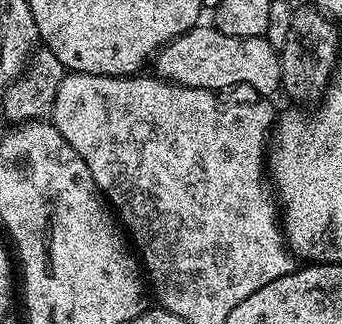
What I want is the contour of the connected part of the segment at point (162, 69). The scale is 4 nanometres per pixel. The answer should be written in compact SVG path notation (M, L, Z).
M200 24L191 30L186 30L181 36L173 41L167 42L159 49L153 59L154 73L165 82L172 82L178 86L189 88L201 88L212 92L224 92L230 86L248 86L256 90L256 95L271 96L271 94L282 87L282 60L280 51L267 43L266 37L262 38L238 38L237 36L225 36L220 30L211 24Z

